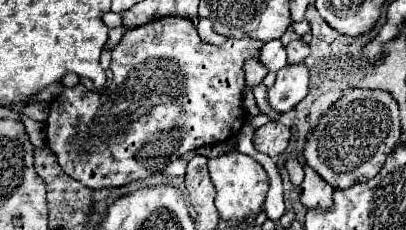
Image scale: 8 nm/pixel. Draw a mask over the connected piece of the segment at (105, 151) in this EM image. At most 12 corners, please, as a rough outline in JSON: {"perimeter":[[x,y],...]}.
{"perimeter":[[188,18],[126,30],[108,90],[46,120],[88,188],[142,180],[244,124],[262,42]]}

